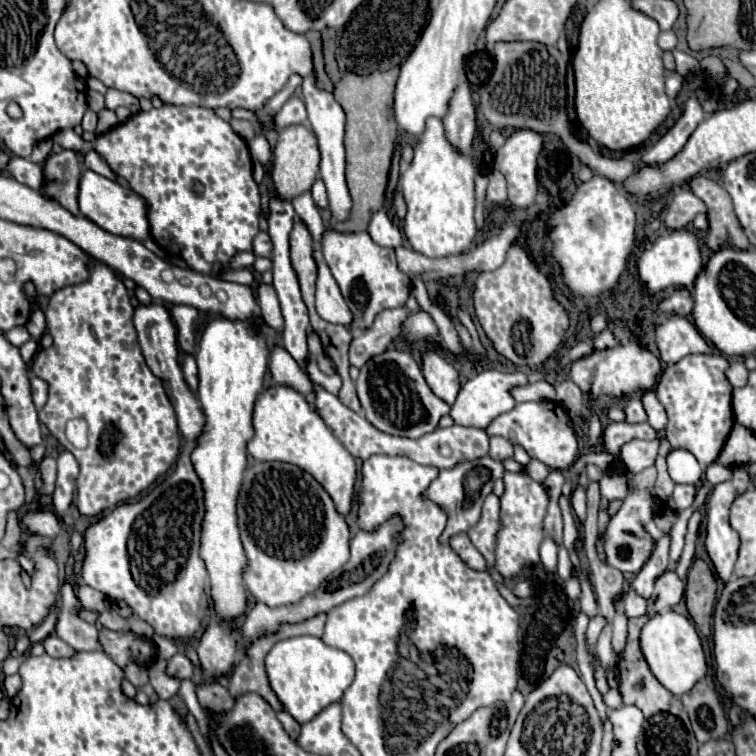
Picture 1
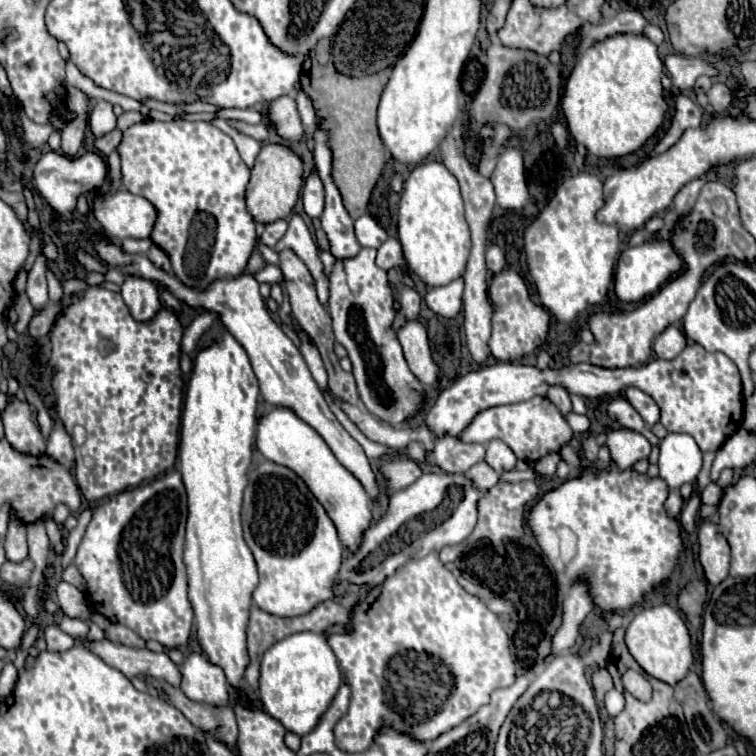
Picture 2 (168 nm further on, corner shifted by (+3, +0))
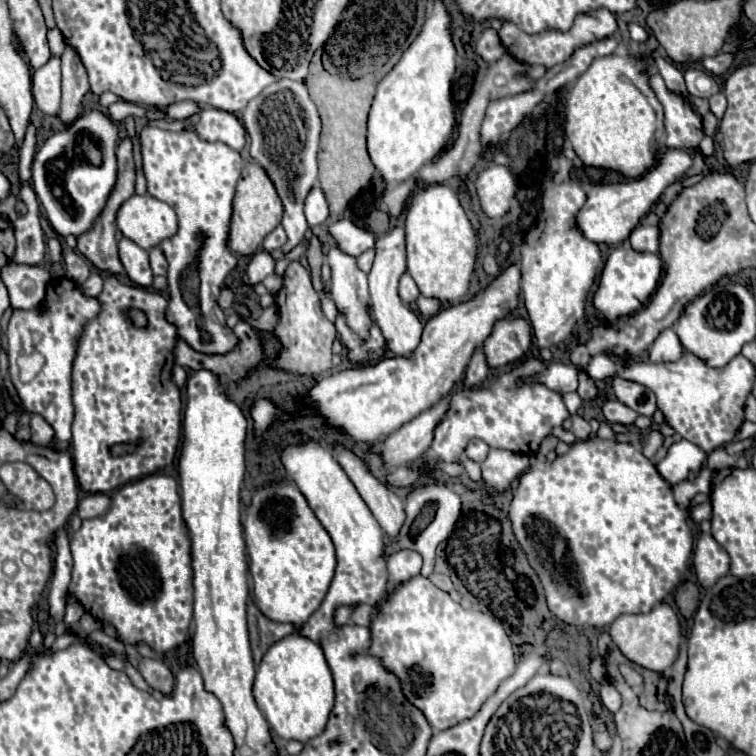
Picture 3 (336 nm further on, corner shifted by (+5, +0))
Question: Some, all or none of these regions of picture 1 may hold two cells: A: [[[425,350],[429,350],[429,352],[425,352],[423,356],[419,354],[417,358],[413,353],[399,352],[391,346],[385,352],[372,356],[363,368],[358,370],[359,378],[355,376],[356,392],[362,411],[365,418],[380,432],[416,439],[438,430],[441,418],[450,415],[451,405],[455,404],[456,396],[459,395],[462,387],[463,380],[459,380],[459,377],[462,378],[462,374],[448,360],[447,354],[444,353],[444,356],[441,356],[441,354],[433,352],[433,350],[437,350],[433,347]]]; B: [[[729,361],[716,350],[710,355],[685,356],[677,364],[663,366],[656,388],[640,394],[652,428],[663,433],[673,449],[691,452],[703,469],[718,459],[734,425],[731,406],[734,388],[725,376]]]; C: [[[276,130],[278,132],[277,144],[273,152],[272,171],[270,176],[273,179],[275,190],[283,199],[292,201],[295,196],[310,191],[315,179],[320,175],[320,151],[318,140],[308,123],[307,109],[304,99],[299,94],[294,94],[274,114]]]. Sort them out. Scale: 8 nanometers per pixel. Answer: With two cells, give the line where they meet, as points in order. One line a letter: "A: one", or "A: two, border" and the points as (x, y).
A: two, border (418, 357), (422, 376), (428, 387), (450, 406)
B: two, border (654, 390), (667, 416), (667, 423), (663, 432)
C: two, border (306, 124), (294, 123), (283, 127), (278, 132)

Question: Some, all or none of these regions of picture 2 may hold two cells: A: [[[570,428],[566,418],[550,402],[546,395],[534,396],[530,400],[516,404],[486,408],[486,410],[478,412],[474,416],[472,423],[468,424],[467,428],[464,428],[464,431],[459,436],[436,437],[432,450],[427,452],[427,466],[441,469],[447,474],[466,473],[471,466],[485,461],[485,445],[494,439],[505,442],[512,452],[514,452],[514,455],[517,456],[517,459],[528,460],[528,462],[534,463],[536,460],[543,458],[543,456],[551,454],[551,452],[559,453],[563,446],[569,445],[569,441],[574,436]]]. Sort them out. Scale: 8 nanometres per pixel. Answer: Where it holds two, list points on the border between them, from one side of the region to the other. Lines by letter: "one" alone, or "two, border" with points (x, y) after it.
A: two, border (457, 436), (465, 442), (476, 442), (484, 445)

